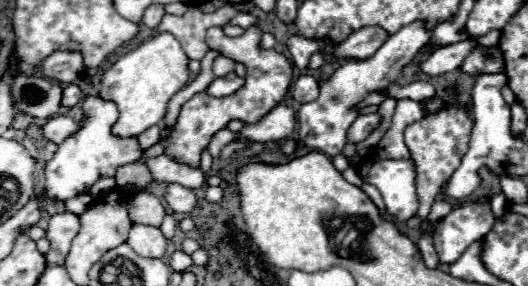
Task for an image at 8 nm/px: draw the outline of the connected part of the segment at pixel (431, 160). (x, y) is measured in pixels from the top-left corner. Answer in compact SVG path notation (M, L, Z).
M446 106L406 128L404 140L412 154L412 160L416 164L416 174L418 174L418 178L416 178L418 198L420 198L420 208L416 214L418 218L426 218L430 214L432 204L434 204L436 196L440 194L444 182L448 182L448 178L454 174L456 166L460 166L462 156L468 152L470 132L472 132L472 120L468 118L466 110L458 108L458 106Z

